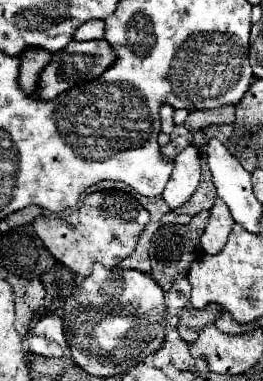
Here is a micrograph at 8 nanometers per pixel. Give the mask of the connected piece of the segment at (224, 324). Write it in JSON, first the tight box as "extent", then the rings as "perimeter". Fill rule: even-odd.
{"extent":[215,312,245,334],"perimeter":[[[223,312],[223,314],[217,318],[215,326],[217,326],[221,332],[225,332],[225,334],[243,334],[243,332],[245,332],[245,324],[235,322],[229,312]]]}

